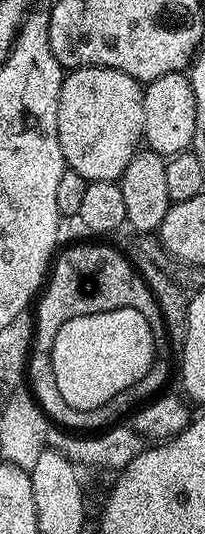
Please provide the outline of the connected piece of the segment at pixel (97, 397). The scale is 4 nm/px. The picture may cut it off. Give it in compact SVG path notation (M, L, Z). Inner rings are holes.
M133 309L78 315L62 323L58 335L54 335L52 370L54 379L58 379L58 391L70 407L104 409L107 401L134 388L156 360L150 323Z

